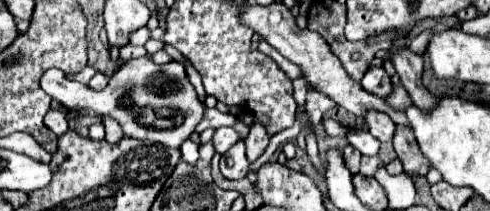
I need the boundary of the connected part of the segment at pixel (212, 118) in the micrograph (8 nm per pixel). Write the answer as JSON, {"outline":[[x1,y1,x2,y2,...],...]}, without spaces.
{"outline":[[216,107,206,109,206,115,204,115,204,119,200,121,200,125,196,127,196,131,202,133,204,129,210,129,210,127,212,127,212,129,218,129,218,127,222,127,222,125,232,127,232,129,238,129,240,139,246,139,248,131,250,131,250,125,244,123,240,117,236,117,236,115,232,115,232,113,222,113,222,111,218,111]]}

